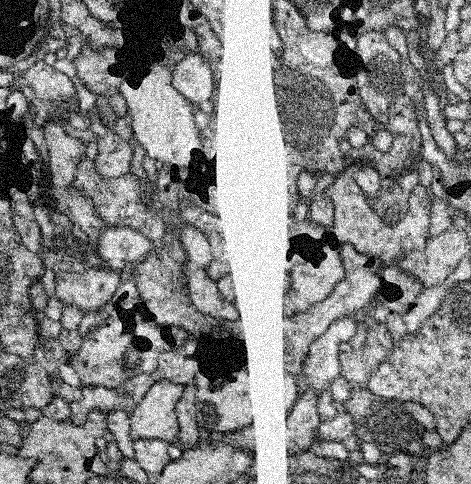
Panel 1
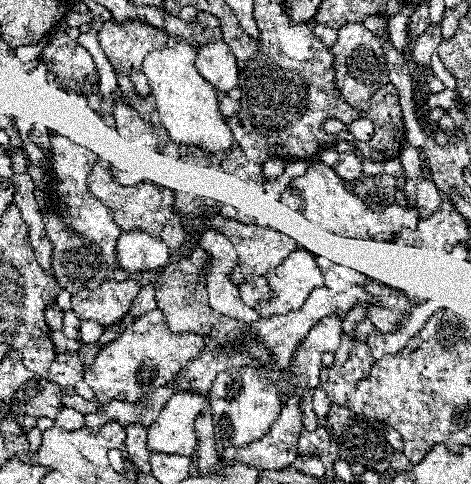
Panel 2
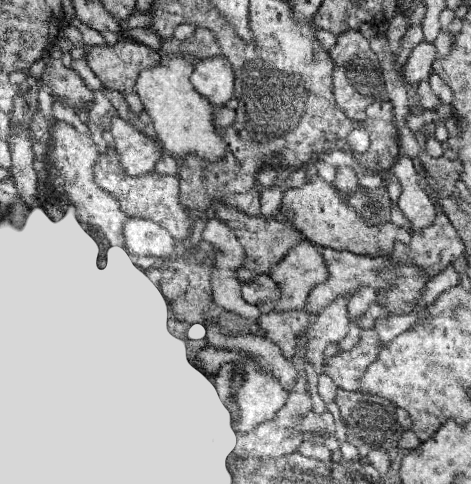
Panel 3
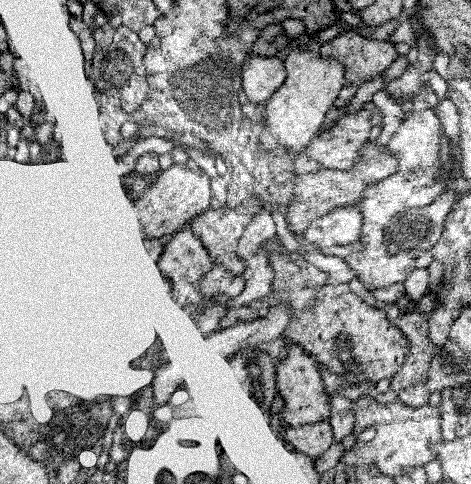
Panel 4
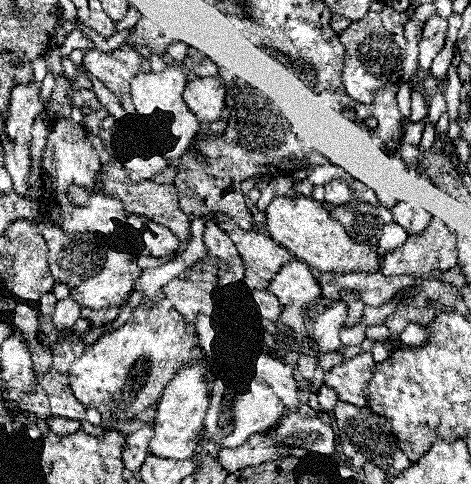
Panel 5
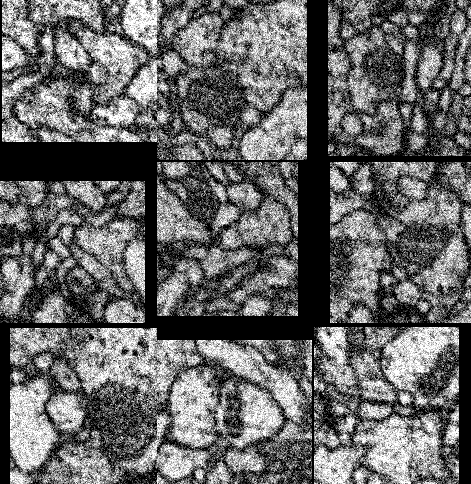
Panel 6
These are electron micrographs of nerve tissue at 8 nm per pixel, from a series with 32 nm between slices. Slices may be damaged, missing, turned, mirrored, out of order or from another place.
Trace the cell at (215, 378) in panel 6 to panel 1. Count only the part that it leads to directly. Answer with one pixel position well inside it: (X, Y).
(156, 418)

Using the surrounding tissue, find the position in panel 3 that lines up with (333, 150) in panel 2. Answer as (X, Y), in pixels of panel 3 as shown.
(329, 162)

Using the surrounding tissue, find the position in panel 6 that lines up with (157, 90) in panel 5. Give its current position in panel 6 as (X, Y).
(18, 404)

